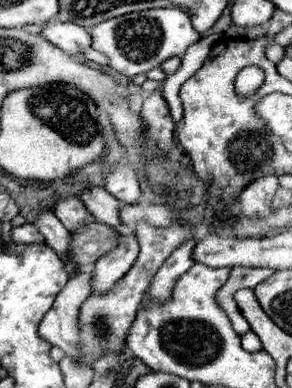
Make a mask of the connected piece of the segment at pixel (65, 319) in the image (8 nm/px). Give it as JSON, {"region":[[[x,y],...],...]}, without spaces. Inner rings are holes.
{"region":[[[80,269],[68,279],[66,287],[58,293],[54,305],[48,309],[38,327],[38,335],[44,341],[60,347],[72,359],[80,359],[78,309],[90,293],[92,273],[88,269]]]}

